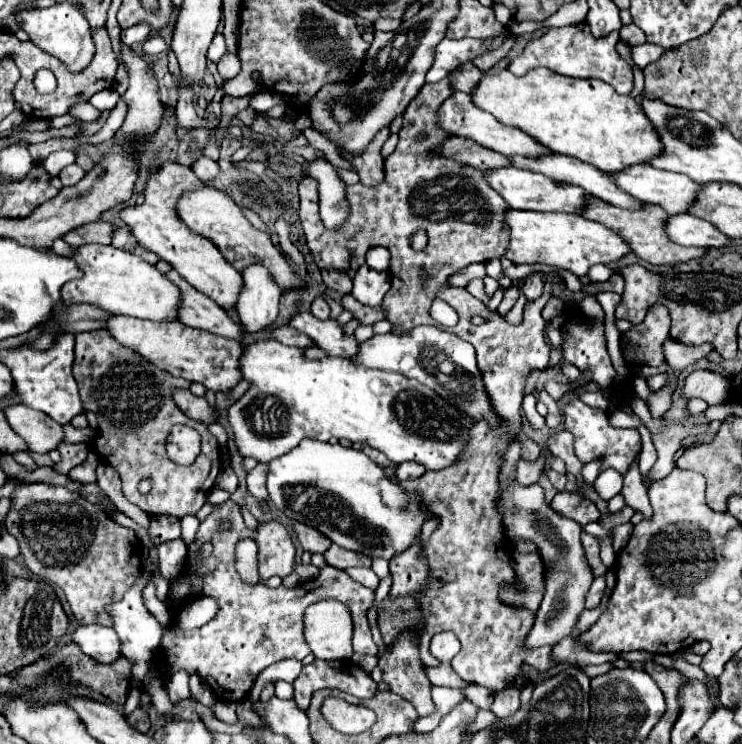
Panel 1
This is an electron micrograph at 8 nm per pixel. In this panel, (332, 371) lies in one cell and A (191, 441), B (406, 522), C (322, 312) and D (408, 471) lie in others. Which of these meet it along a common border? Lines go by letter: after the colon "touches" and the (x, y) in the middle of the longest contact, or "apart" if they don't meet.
A: apart
B: touches (296, 445)
C: apart
D: touches (415, 461)

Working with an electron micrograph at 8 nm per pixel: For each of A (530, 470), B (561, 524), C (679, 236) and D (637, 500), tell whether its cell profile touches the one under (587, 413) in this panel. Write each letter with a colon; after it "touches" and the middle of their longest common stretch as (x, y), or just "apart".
A: apart
B: apart
C: apart
D: touches (629, 466)

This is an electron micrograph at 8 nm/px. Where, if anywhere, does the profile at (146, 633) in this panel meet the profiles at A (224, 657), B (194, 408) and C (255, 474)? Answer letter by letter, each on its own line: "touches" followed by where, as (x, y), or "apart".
A: touches (162, 636)
B: apart
C: apart

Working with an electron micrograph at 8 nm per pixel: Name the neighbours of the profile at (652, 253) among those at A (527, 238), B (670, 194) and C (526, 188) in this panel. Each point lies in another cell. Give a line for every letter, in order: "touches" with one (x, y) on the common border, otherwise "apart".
A: touches (608, 228)
B: touches (658, 204)
C: touches (583, 204)

